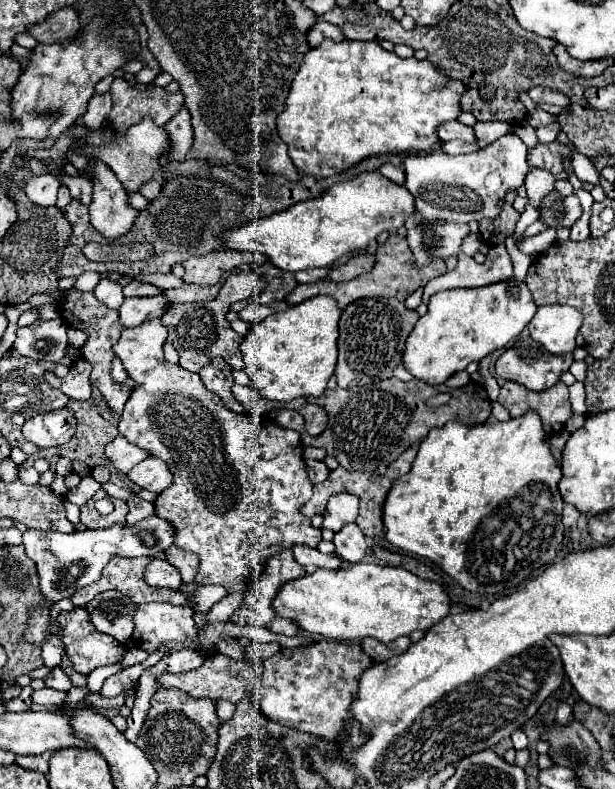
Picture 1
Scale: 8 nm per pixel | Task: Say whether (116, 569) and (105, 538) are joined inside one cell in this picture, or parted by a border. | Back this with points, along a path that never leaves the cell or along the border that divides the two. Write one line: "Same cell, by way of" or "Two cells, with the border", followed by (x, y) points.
Two cells, with the border (71, 599), (71, 596), (79, 588), (99, 580), (104, 567), (111, 558), (115, 556), (151, 558)

